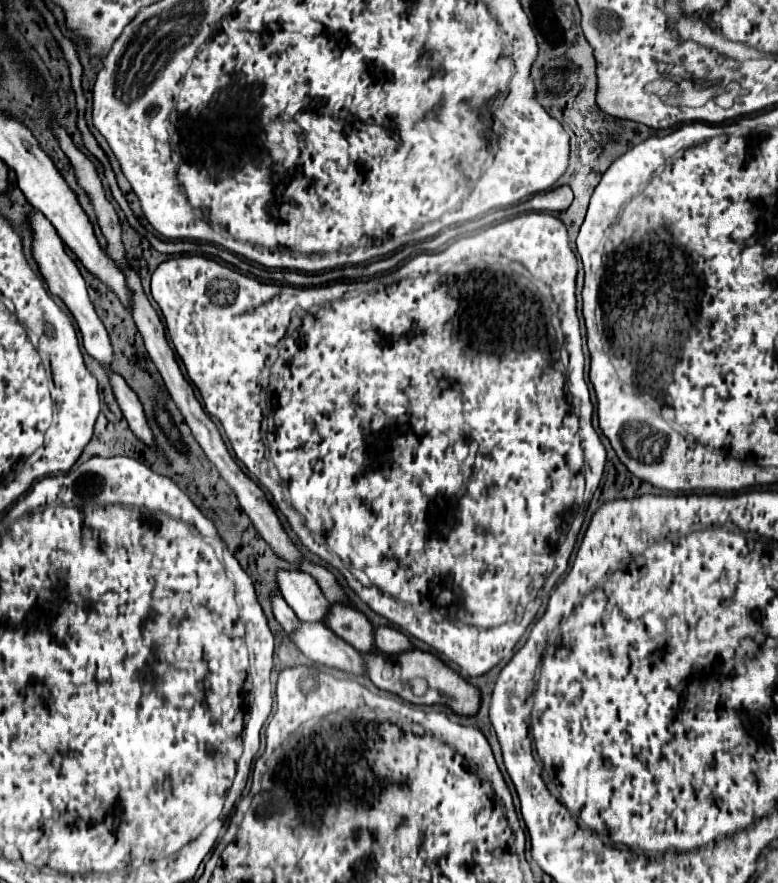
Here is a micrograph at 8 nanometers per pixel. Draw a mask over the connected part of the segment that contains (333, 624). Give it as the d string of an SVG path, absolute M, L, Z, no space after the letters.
M332 605L330 617L326 619L326 625L342 637L346 643L350 643L360 653L376 653L374 645L374 627L372 623L356 609L348 605Z

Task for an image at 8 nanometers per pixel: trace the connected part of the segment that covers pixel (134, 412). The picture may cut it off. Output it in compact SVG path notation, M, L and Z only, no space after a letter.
M106 367L106 375L108 375L108 381L112 385L114 397L116 397L118 405L120 405L120 409L122 409L122 413L124 413L130 429L134 431L134 435L138 439L142 439L144 443L152 445L154 437L152 437L152 431L150 431L148 423L146 423L146 417L144 417L144 411L142 411L142 405L140 405L136 393L126 385L126 381L124 381L122 375L110 371L108 367Z

